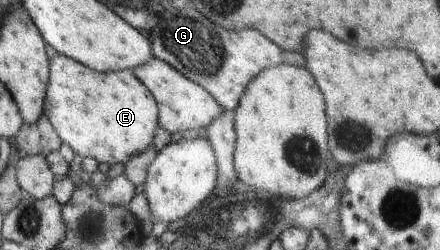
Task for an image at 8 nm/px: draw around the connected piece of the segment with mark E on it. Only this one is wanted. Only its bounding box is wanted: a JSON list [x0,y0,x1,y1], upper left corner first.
[43,55,159,165]

